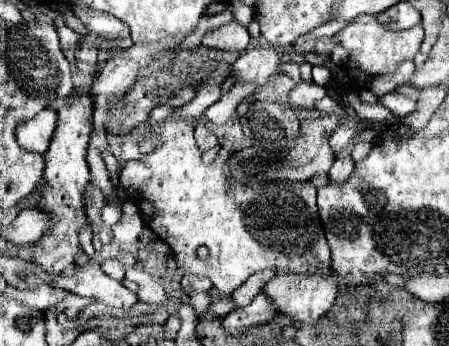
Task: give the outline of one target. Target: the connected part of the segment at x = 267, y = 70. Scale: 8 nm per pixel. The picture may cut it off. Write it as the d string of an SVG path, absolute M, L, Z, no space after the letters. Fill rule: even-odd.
M271 47L249 49L233 65L233 71L239 77L239 81L259 83L257 85L259 89L269 83L271 75L277 73L277 69L279 69L279 55Z

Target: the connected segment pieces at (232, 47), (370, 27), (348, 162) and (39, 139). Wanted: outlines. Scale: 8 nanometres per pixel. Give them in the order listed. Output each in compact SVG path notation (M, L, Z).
M231 21L211 33L205 33L203 45L213 47L213 49L223 49L223 51L245 51L249 45L249 33L247 27L239 25L237 21Z
M361 15L353 19L351 25L341 29L335 37L331 37L331 41L333 45L341 45L343 49L349 51L347 69L341 69L339 77L347 81L347 87L351 87L351 81L359 73L367 73L369 77L389 75L405 59L413 59L419 53L419 47L423 43L423 27L415 25L413 29L407 29L407 31L389 31L389 29L383 29L383 25L379 25L373 15Z
M345 153L337 155L333 167L329 169L331 183L343 183L343 181L347 181L351 177L351 173L353 173L353 167L355 167L355 163L353 163L351 155L345 155Z
M46 108L41 113L37 113L33 119L19 123L19 127L17 127L19 145L23 149L27 149L29 153L41 153L43 155L49 147L49 139L53 135L55 121L57 121L55 111Z

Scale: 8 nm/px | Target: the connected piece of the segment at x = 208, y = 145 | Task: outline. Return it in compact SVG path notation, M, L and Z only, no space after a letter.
M197 121L197 123L195 123L195 141L197 141L197 145L199 145L203 151L213 149L213 147L217 145L217 137L215 137L213 129L211 129L207 123L203 123L203 121Z

